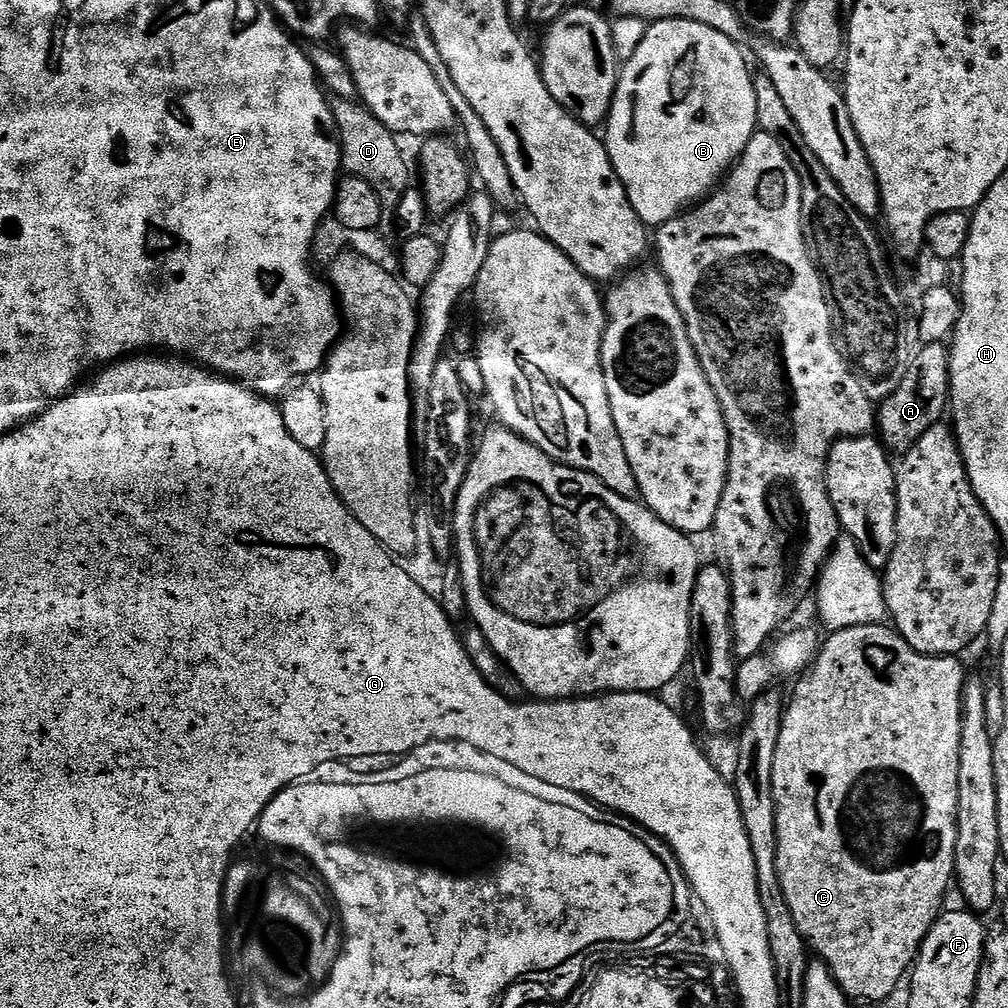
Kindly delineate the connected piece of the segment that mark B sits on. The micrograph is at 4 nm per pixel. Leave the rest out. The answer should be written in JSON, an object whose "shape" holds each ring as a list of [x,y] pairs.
{"shape":[[[657,20],[647,25],[638,50],[634,50],[634,54],[623,61],[618,72],[612,109],[609,110],[606,121],[606,129],[608,128],[606,147],[610,154],[610,162],[634,206],[636,216],[646,226],[662,225],[667,220],[672,220],[675,216],[681,215],[685,209],[695,205],[701,198],[707,197],[721,183],[725,173],[740,159],[749,138],[758,131],[756,99],[752,85],[754,76],[753,73],[748,73],[748,64],[744,61],[743,55],[745,56],[745,53],[742,51],[741,45],[736,44],[730,38],[726,38],[726,34],[718,34],[718,30],[714,30],[710,26],[702,26],[702,22]]]}

